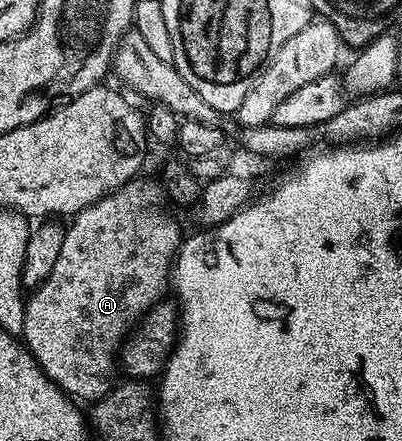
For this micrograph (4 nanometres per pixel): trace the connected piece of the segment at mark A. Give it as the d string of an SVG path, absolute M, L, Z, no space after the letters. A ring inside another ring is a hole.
M133 178L127 184L123 184L116 192L111 192L109 196L104 196L98 202L94 202L88 208L75 213L71 217L64 233L62 242L62 251L58 254L58 262L54 262L54 270L50 270L50 278L42 282L31 295L27 297L24 306L24 330L22 333L23 343L26 345L33 358L40 363L40 368L48 375L63 392L75 398L77 401L88 400L95 402L105 396L106 393L114 387L114 381L118 376L118 353L121 344L124 343L124 337L128 335L130 329L139 324L145 312L149 312L154 305L161 303L165 299L164 291L167 293L170 288L170 273L172 265L176 259L176 254L180 250L182 243L182 231L176 225L176 220L172 216L164 216L160 209L160 196L162 197L162 188L159 183L152 180L140 180Z

